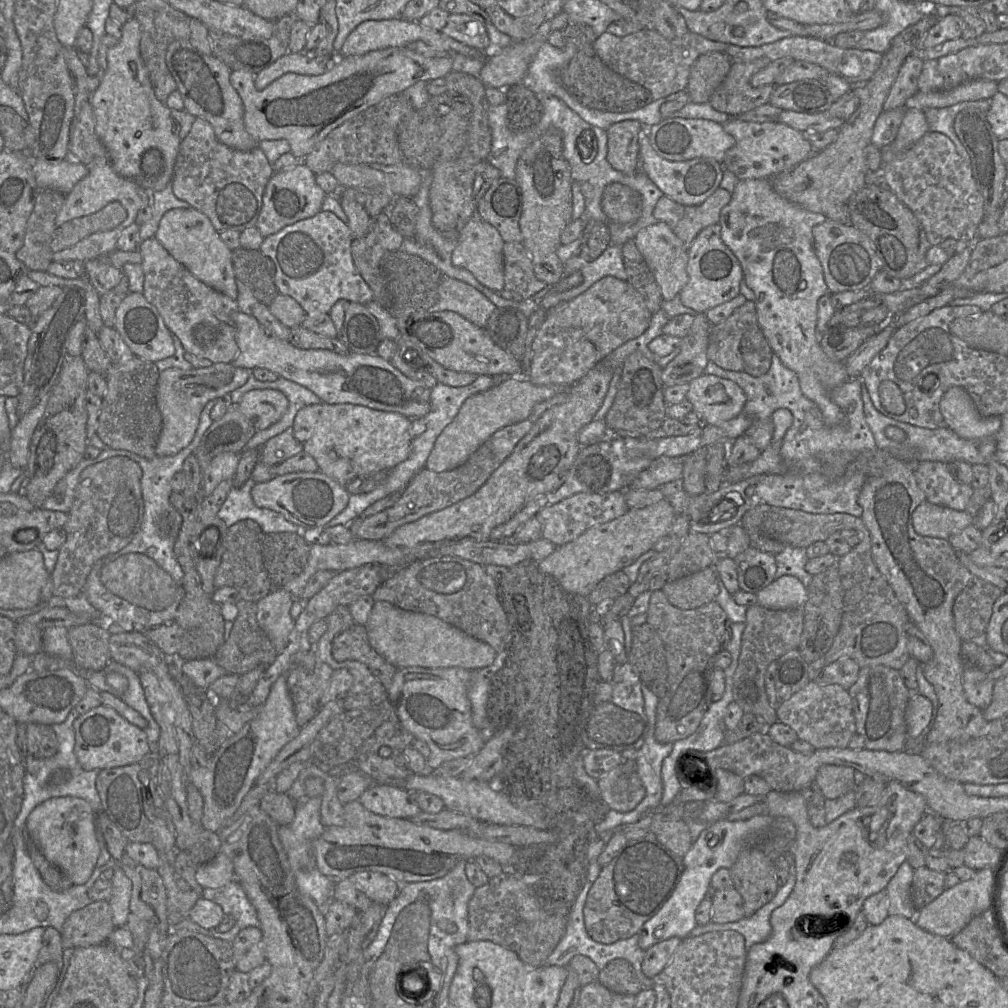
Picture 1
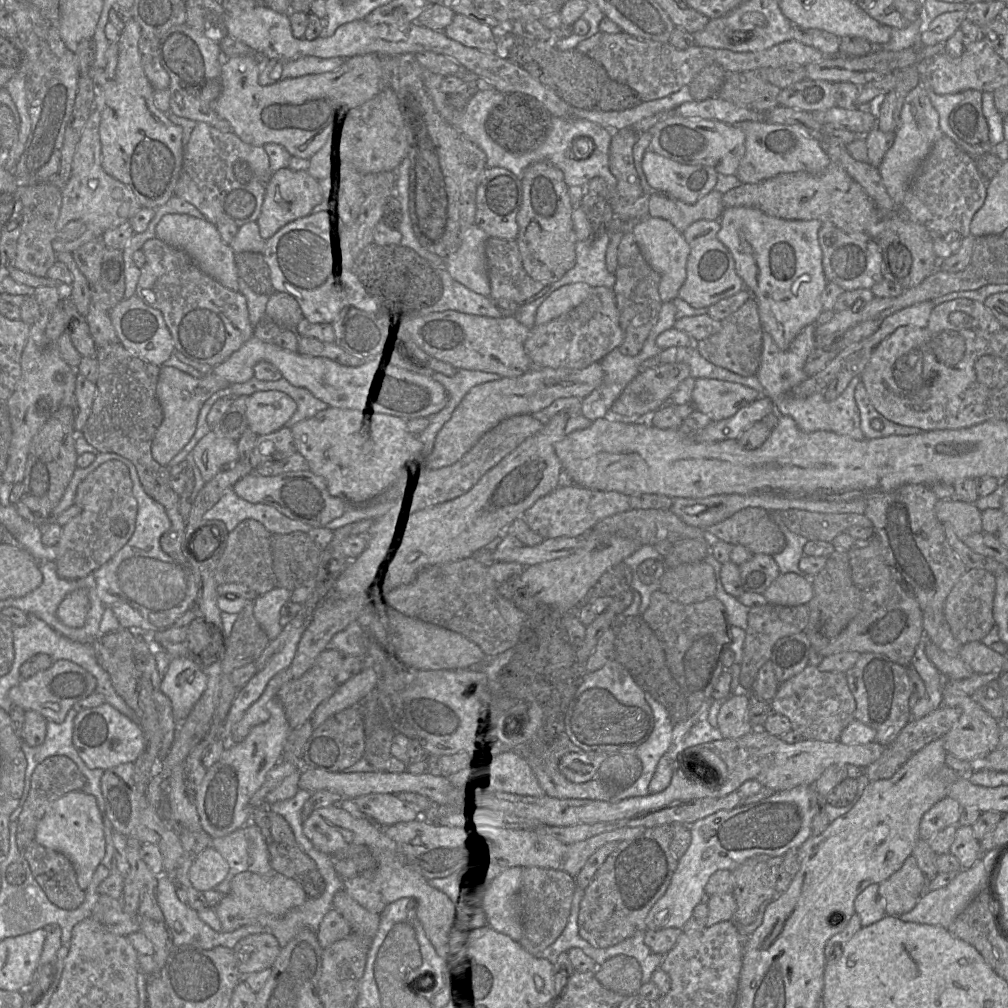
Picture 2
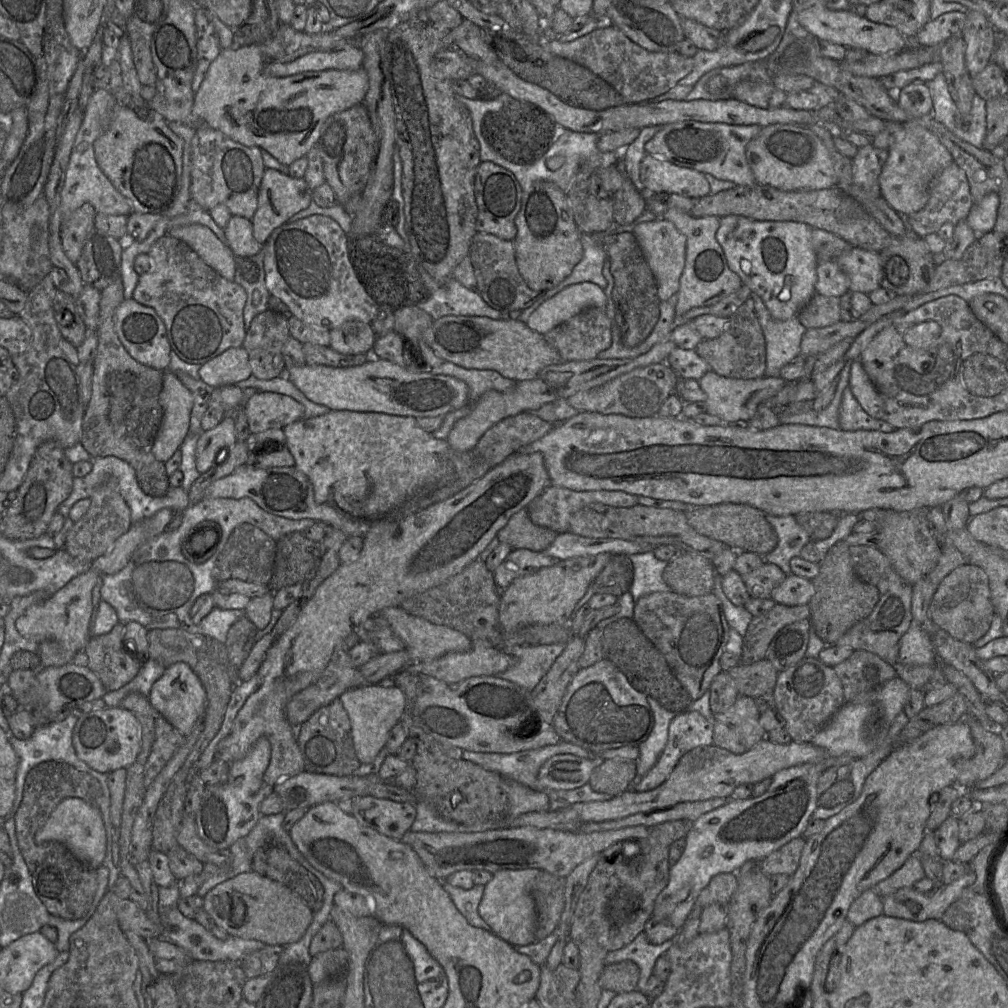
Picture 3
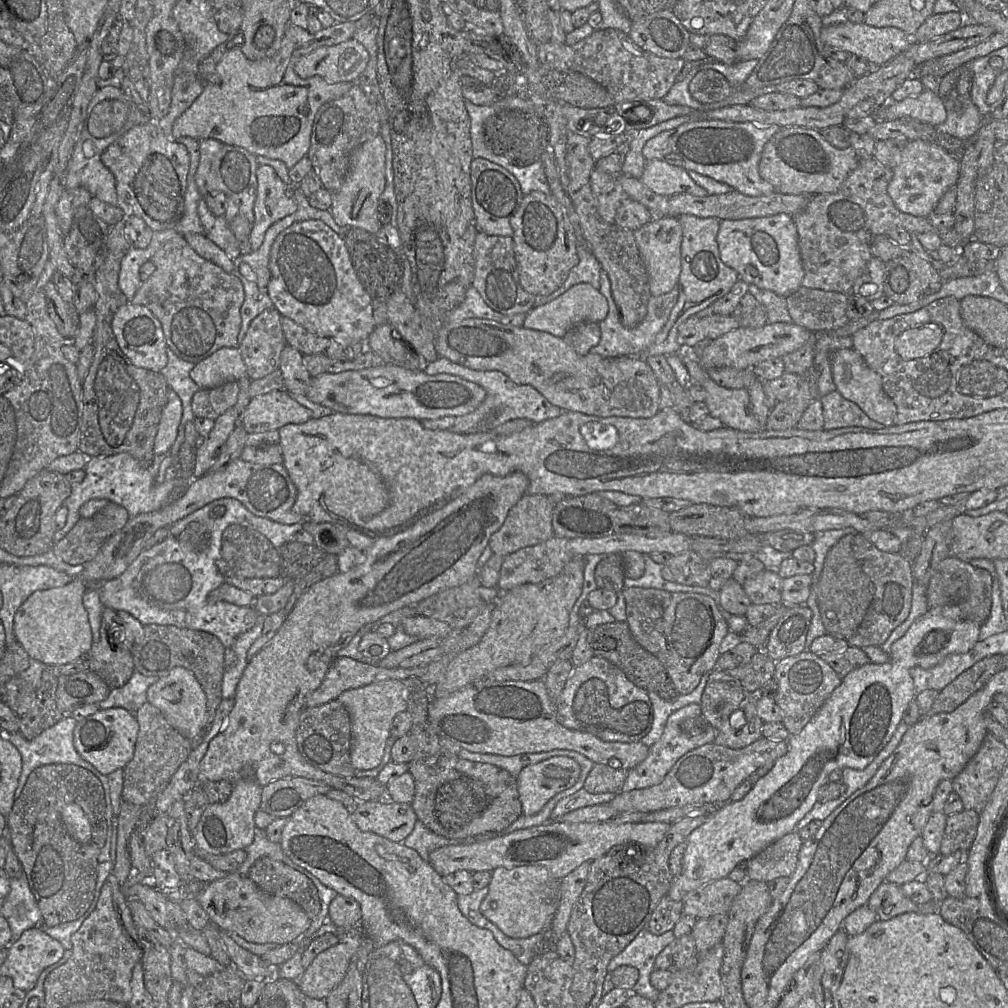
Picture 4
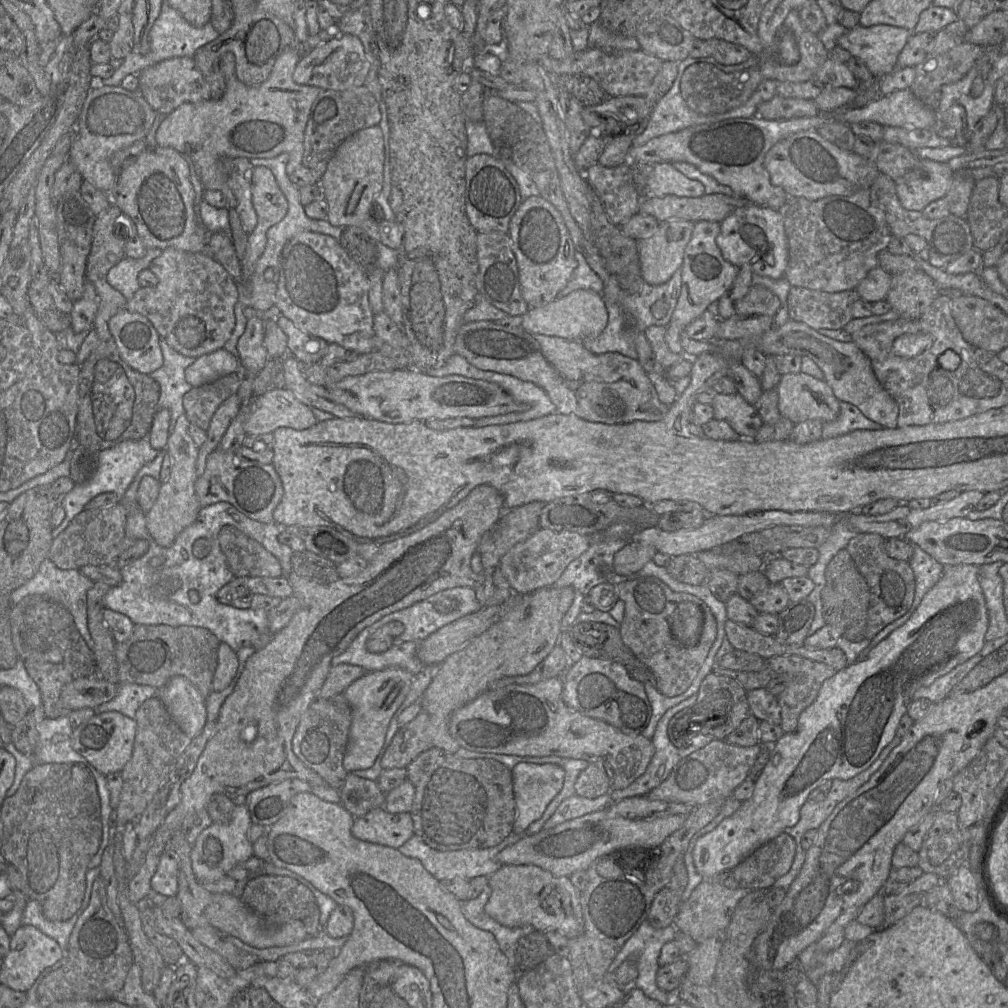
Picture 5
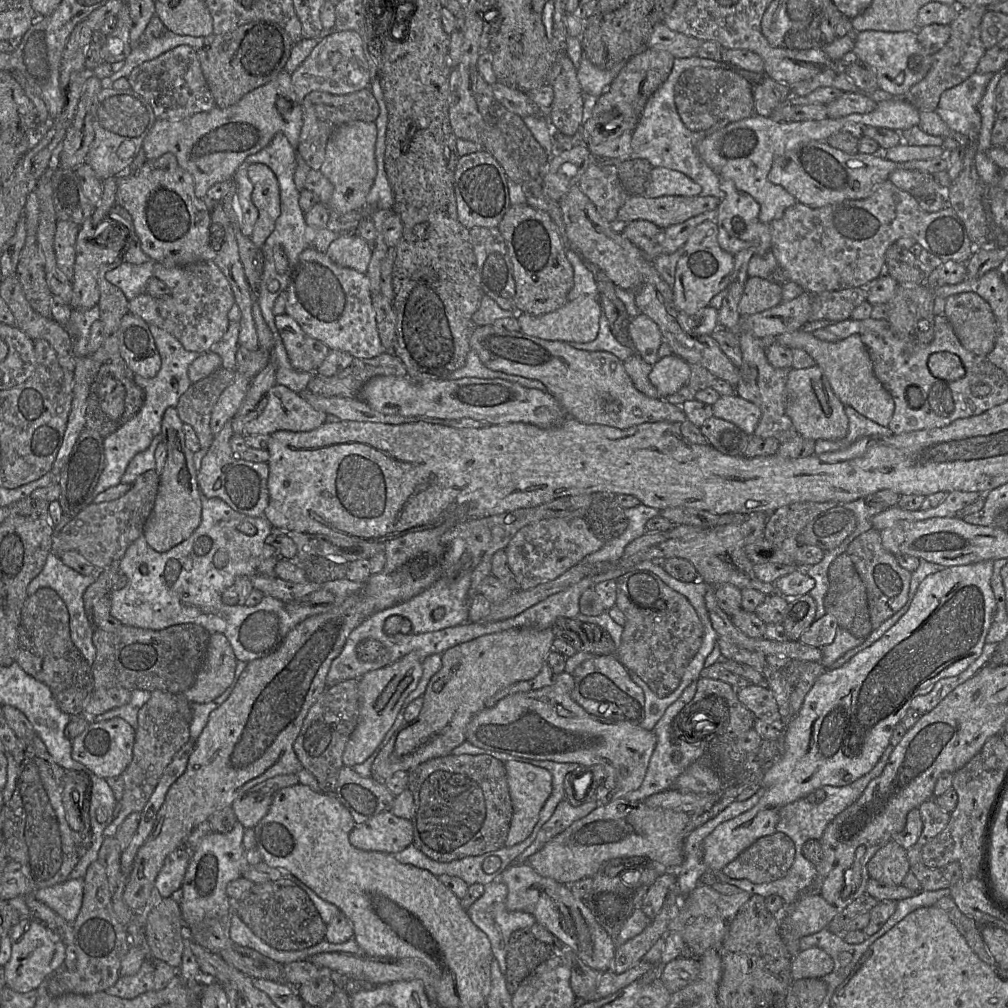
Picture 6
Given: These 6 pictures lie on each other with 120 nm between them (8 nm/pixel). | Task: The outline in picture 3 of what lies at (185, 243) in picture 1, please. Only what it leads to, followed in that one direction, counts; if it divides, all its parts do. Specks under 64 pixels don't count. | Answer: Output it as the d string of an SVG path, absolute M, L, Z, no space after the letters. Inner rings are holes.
M200 224L177 226L167 234L184 241L223 278L234 280L236 256L208 227Z

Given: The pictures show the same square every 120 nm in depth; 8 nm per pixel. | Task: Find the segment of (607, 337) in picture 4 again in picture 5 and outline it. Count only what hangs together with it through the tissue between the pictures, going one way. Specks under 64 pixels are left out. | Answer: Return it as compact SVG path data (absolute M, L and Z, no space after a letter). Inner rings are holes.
M680 269L666 283L652 286L644 282L639 292L635 293L626 292L619 285L616 276L609 275L601 293L608 313L607 324L597 337L583 340L583 346L594 354L616 352L631 359L637 359L635 348L637 334L644 333L650 326L668 325L679 297L680 286Z

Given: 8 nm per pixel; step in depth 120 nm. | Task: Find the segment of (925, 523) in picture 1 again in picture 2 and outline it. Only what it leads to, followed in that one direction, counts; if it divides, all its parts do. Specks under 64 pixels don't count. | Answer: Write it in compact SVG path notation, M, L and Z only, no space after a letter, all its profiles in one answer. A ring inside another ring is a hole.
M938 500L935 505L935 513L938 520L944 524L952 525L960 540L981 532L982 512L975 503L968 503L958 500Z

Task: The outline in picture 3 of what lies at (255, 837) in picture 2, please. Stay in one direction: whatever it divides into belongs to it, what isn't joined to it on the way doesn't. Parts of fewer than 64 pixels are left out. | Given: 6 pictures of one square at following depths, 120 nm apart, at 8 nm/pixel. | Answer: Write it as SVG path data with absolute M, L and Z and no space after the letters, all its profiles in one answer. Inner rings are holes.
M241 837L236 842L234 842L229 847L229 850L232 854L232 862L230 866L219 867L221 869L207 878L205 882L199 887L197 895L204 897L218 884L231 879L238 874L252 871L252 861L254 855L250 855L250 851L247 848L245 842L245 837Z

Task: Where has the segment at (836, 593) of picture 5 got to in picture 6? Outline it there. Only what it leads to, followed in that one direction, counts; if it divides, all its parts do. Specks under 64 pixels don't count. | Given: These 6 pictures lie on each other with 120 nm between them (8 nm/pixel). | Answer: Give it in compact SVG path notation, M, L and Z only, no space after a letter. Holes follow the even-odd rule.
M847 552L839 555L830 565L828 571L829 589L824 599L827 613L833 615L840 627L857 638L866 639L872 632L867 591L864 582L856 571Z

